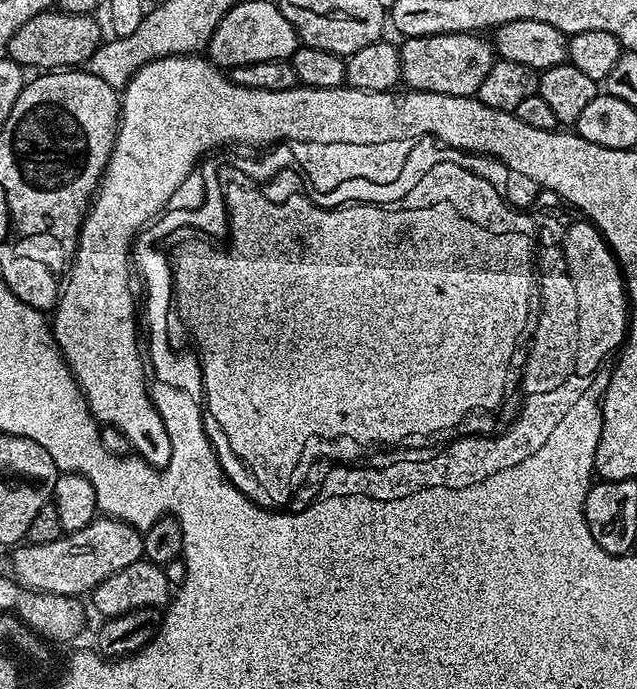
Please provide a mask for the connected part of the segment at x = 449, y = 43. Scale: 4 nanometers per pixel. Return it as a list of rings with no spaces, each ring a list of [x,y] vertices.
[[[455,32],[453,36],[410,36],[399,45],[400,49],[400,79],[413,92],[433,92],[434,94],[450,94],[451,96],[475,96],[478,86],[482,86],[482,81],[486,79],[486,74],[490,74],[490,66],[494,63],[494,48],[491,43],[483,40],[483,35],[470,32]]]

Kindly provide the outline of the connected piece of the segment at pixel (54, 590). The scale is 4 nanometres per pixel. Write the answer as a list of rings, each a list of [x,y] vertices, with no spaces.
[[[105,515],[92,520],[90,526],[82,526],[82,530],[63,534],[56,541],[44,545],[28,542],[13,547],[11,552],[10,575],[21,588],[77,598],[87,597],[111,575],[145,559],[142,532],[132,524]]]

